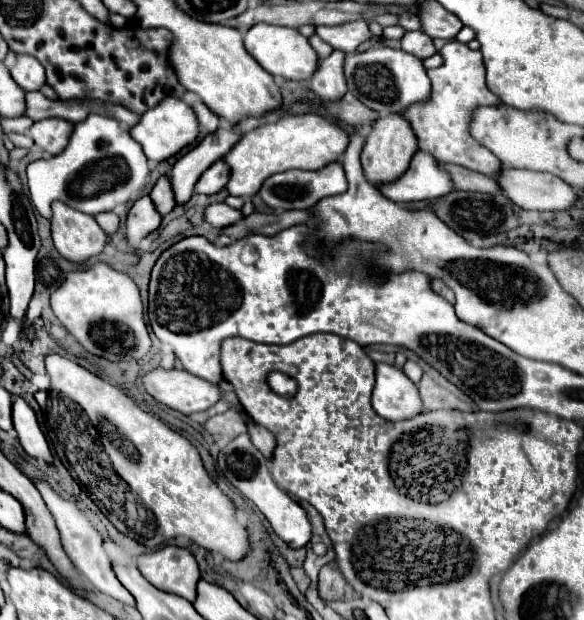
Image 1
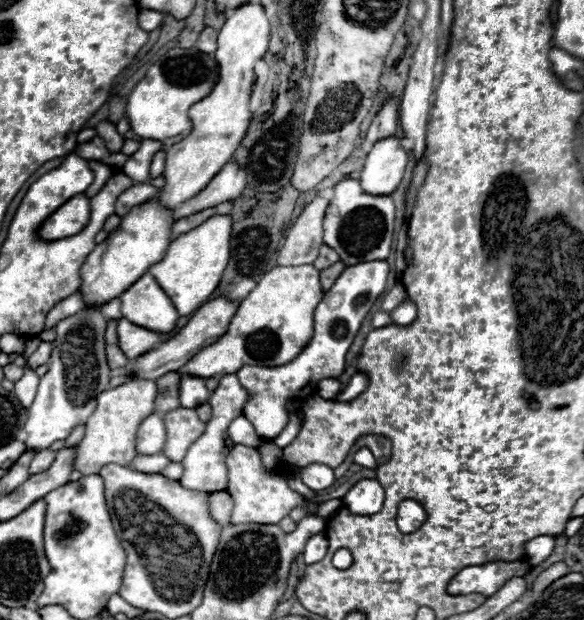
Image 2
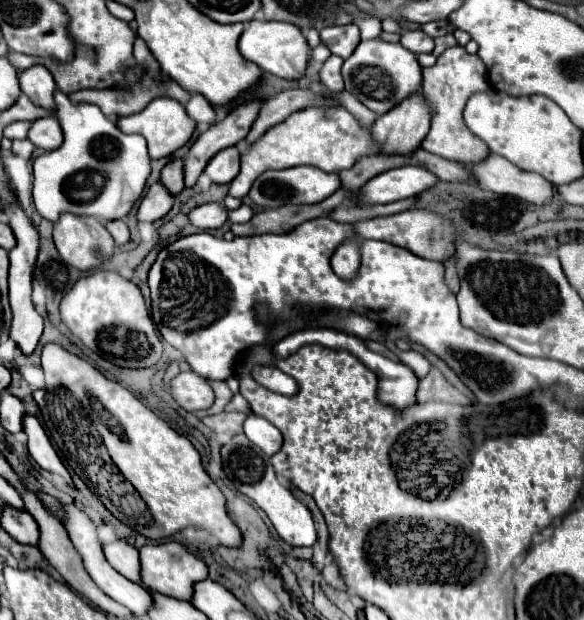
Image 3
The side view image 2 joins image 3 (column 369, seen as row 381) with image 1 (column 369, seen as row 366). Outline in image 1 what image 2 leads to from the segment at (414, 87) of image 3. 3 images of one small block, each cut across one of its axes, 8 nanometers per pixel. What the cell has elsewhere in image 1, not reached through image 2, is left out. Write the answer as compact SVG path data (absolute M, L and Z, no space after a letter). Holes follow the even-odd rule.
M380 46L380 48L370 48L366 52L354 52L352 56L346 56L344 74L348 90L358 100L362 100L362 104L366 104L370 110L378 112L380 116L404 112L410 104L426 100L430 96L430 80L422 60L404 50Z

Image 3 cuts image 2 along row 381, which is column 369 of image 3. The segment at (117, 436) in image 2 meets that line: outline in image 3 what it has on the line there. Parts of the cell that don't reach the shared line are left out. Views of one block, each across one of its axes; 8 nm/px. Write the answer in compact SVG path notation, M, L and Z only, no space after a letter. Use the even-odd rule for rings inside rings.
M306 108L300 112L290 114L282 124L276 124L274 128L266 130L262 138L258 138L254 144L240 146L240 174L230 182L230 196L244 198L250 192L250 184L266 172L266 170L286 170L294 166L314 166L324 172L340 172L344 168L352 168L352 164L362 158L376 153L378 148L372 140L370 129L360 128L360 124L352 118L352 114L346 108Z

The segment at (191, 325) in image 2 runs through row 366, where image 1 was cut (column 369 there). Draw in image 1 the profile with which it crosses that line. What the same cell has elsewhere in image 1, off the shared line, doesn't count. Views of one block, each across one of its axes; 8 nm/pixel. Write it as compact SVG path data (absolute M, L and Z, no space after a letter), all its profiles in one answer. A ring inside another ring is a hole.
M404 114L378 118L370 128L370 134L368 134L364 150L362 150L362 166L364 166L366 178L376 186L396 180L398 176L402 176L408 170L408 164L410 164L412 156L416 154L416 150L418 150L418 140L416 140L416 134L414 134L410 122L404 118Z

